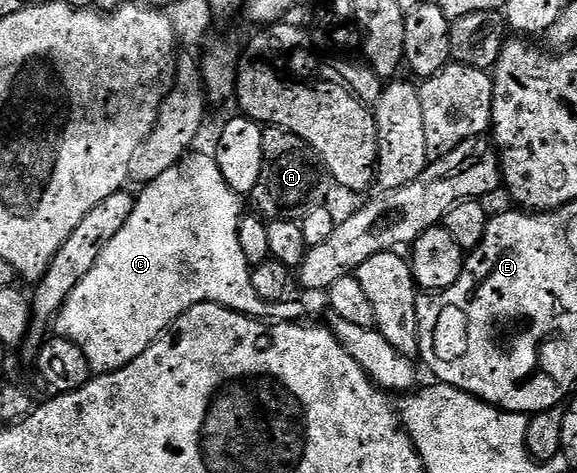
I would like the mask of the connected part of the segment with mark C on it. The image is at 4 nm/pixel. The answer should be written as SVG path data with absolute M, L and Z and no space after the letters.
M210 152L194 153L140 188L143 190L135 197L133 215L129 215L125 227L105 243L105 251L97 255L89 275L73 287L63 310L53 322L56 334L69 338L85 351L85 359L89 359L96 374L111 373L137 359L137 355L166 333L182 313L203 301L237 312L247 309L247 317L253 313L266 313L263 321L267 323L298 322L302 318L299 317L303 313L302 307L292 299L282 303L266 301L253 291L252 266L248 265L239 242L239 222L245 213L244 198L225 183L221 167L217 167Z

